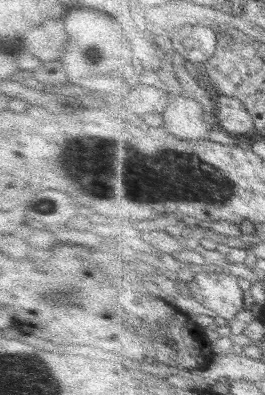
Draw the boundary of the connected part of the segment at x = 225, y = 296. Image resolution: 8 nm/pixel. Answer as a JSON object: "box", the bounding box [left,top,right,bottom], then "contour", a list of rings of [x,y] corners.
{"box":[188,268,245,321],"contour":[[[225,268],[213,273],[195,270],[188,279],[190,295],[227,321],[245,310],[245,291],[239,285],[239,276]]]}

